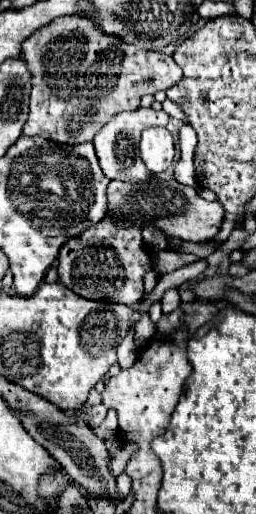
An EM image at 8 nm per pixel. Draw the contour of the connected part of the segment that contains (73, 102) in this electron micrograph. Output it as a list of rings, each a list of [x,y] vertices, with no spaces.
[[[58,17],[58,19],[54,19],[48,27],[42,27],[32,39],[26,39],[22,51],[24,51],[24,61],[26,61],[26,65],[28,65],[28,71],[32,73],[30,117],[28,117],[28,121],[26,121],[22,133],[24,133],[26,137],[34,137],[34,135],[38,135],[38,137],[50,139],[50,141],[54,141],[54,143],[62,143],[62,145],[80,145],[80,143],[88,143],[88,141],[92,141],[94,135],[96,135],[96,131],[100,131],[100,129],[102,129],[114,115],[118,115],[118,113],[122,113],[122,111],[134,111],[134,109],[138,109],[138,107],[140,107],[140,99],[142,99],[142,95],[146,95],[146,93],[152,93],[152,95],[154,95],[156,91],[166,91],[166,89],[170,89],[172,85],[176,85],[176,83],[182,79],[182,71],[180,71],[180,67],[178,67],[176,61],[174,61],[172,57],[168,57],[166,53],[158,53],[158,51],[142,51],[142,49],[138,49],[136,45],[128,45],[128,43],[116,39],[116,37],[104,35],[104,33],[102,33],[90,19],[86,19],[86,17]]]

